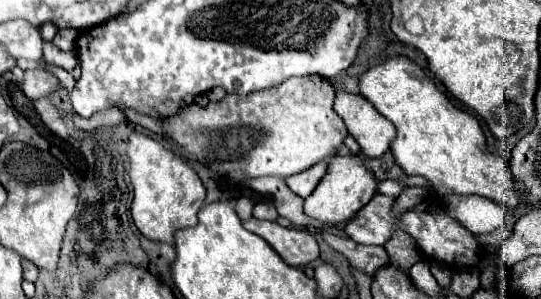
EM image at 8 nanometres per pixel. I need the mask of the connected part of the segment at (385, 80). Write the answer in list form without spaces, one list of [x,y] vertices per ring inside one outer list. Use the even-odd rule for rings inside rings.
[[[394,55],[388,61],[372,67],[360,77],[360,95],[364,95],[380,115],[388,117],[396,127],[396,139],[392,141],[392,155],[406,175],[420,175],[430,183],[430,189],[440,197],[450,193],[476,193],[498,201],[504,209],[514,209],[520,203],[520,193],[512,179],[508,163],[494,155],[486,147],[486,137],[474,115],[456,109],[448,97],[438,89],[438,85],[408,57]]]

